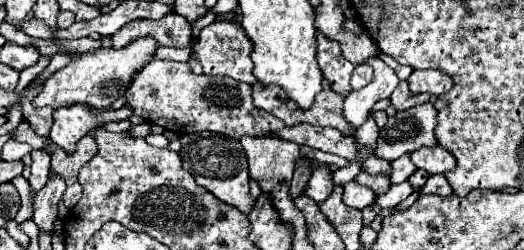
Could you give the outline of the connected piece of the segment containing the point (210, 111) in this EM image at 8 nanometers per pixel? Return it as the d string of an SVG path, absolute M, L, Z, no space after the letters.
M151 61L143 71L139 71L125 93L127 105L133 107L133 113L143 117L147 123L161 125L177 135L213 131L223 133L233 139L241 139L243 135L267 135L275 133L287 141L295 141L299 145L307 145L311 149L327 151L341 155L345 159L355 159L363 149L357 147L353 137L345 137L333 127L313 127L313 125L293 125L287 127L271 113L265 113L253 107L251 85L235 81L231 77L211 77L211 75L195 75L189 63L177 61Z

